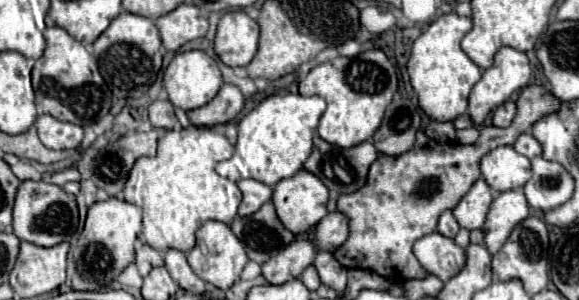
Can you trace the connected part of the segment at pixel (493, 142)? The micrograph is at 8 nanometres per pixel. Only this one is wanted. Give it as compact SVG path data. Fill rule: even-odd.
M528 85L522 89L516 107L516 117L508 129L484 125L478 141L472 145L436 143L420 131L410 151L398 157L380 155L370 167L366 185L356 193L338 197L338 211L346 213L350 219L348 241L334 253L338 263L344 267L370 269L394 283L426 277L428 273L412 253L414 241L434 233L440 213L454 209L468 193L472 183L480 177L480 159L488 151L500 145L512 145L522 133L530 133L536 121L560 111L562 101L542 85Z

